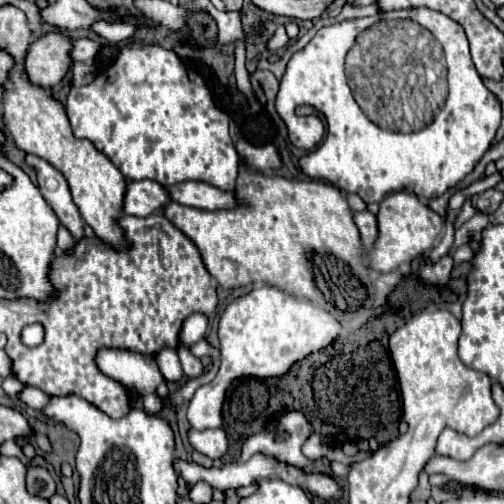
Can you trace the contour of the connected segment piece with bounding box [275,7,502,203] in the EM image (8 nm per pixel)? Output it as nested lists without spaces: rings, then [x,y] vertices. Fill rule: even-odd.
[[[426,7],[410,9],[404,17],[428,27],[428,31],[436,35],[444,47],[448,63],[448,99],[434,123],[428,127],[414,131],[412,135],[400,135],[376,127],[354,101],[344,75],[344,59],[358,33],[382,19],[396,19],[392,11],[322,27],[314,39],[288,61],[275,99],[275,108],[280,115],[286,109],[295,113],[298,105],[312,105],[324,113],[328,123],[326,139],[310,151],[310,155],[300,159],[300,169],[308,177],[328,181],[344,193],[360,195],[366,203],[380,203],[384,195],[394,191],[410,191],[424,201],[444,195],[450,187],[456,187],[468,173],[474,171],[490,149],[502,119],[500,99],[478,75],[464,29],[450,17]]]

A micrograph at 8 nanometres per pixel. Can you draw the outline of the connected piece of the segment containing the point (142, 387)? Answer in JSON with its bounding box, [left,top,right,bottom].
[96,347,164,395]

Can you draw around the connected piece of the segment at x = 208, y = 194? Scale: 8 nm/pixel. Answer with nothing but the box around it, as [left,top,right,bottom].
[166,181,236,209]

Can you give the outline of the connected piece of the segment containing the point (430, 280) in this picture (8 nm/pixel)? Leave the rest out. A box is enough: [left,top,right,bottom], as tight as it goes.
[419,255,452,287]

